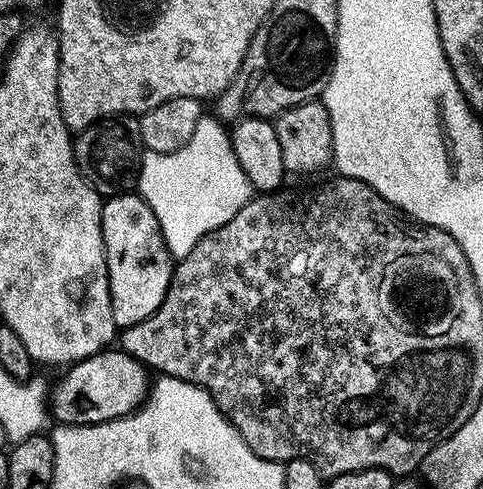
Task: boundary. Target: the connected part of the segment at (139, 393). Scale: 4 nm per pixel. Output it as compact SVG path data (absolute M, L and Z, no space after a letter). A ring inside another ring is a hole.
M115 347L74 362L64 373L67 374L49 389L49 413L59 425L100 425L118 417L130 417L149 396L148 370Z

